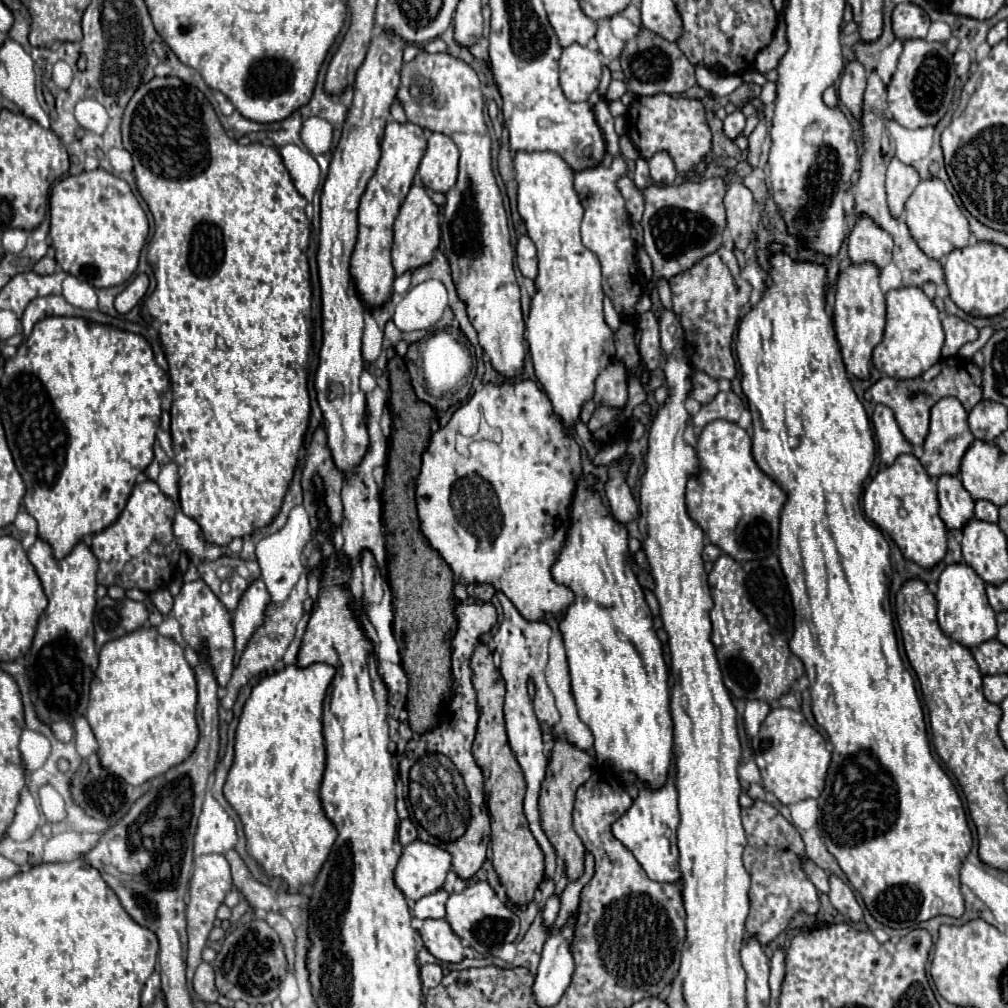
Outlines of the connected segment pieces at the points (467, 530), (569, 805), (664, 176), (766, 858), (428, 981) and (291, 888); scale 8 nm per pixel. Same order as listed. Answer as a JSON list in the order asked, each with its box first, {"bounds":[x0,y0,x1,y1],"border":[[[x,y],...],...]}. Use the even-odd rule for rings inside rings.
[{"bounds":[416,380,582,620],"border":[[[522,380],[522,382],[504,382],[504,384],[486,384],[476,396],[472,396],[464,406],[460,406],[450,422],[440,428],[438,432],[432,434],[430,438],[430,444],[426,448],[426,452],[422,454],[422,468],[420,468],[420,476],[416,480],[416,502],[418,502],[418,516],[420,516],[420,524],[422,524],[422,532],[424,536],[430,540],[430,546],[434,550],[440,552],[440,556],[446,560],[446,564],[452,568],[454,572],[454,580],[458,584],[492,584],[496,590],[504,592],[512,602],[514,606],[518,608],[518,612],[524,616],[524,618],[530,618],[530,620],[540,620],[546,612],[564,612],[572,602],[574,602],[574,594],[570,588],[566,586],[560,586],[554,582],[552,578],[552,566],[554,562],[558,560],[558,554],[566,542],[566,530],[562,530],[562,526],[566,528],[566,518],[568,518],[568,508],[572,504],[572,496],[574,496],[574,488],[576,488],[576,482],[582,474],[582,462],[580,462],[580,446],[574,442],[574,438],[568,438],[564,434],[564,428],[562,424],[556,420],[554,412],[552,412],[552,404],[548,400],[548,396],[538,388],[536,382],[532,380]],[[482,408],[498,408],[498,422],[490,422],[492,426],[500,426],[502,430],[502,442],[500,444],[494,444],[494,442],[478,442],[474,444],[476,448],[470,448],[470,456],[464,458],[460,456],[456,450],[454,450],[454,438],[456,438],[456,432],[462,432],[462,434],[472,434],[476,436],[478,432],[478,424],[480,424],[480,416],[482,416]]]},{"bounds":[540,740,594,882],"border":[[[556,740],[554,750],[552,750],[552,758],[548,762],[548,770],[546,770],[546,780],[542,784],[542,792],[540,792],[540,820],[542,820],[542,830],[546,832],[550,844],[554,846],[558,858],[564,860],[566,864],[566,878],[570,882],[578,880],[584,872],[584,844],[578,838],[578,834],[572,828],[572,810],[574,810],[574,794],[578,790],[578,786],[582,786],[582,782],[586,782],[592,774],[594,768],[594,758],[584,752],[578,750],[576,746]]]},{"bounds":[650,152,676,184],"border":[[[656,152],[650,160],[650,176],[656,184],[672,184],[676,180],[676,168],[668,152]]]},{"bounds":[742,800,820,946],"border":[[[756,800],[752,808],[742,808],[742,822],[748,844],[744,848],[744,866],[752,876],[750,914],[746,920],[748,936],[758,936],[762,946],[784,932],[792,916],[800,910],[816,914],[820,908],[818,892],[802,870],[804,842],[798,830],[770,804]]]},{"bounds":[420,964,442,988],"border":[[[424,964],[420,970],[420,980],[426,988],[436,986],[442,980],[442,968],[440,964]]]},{"bounds":[224,664,338,892],"border":[[[312,664],[308,668],[288,666],[262,678],[244,704],[244,712],[236,730],[236,756],[224,784],[224,796],[242,820],[248,854],[270,878],[284,880],[288,892],[300,892],[302,886],[314,884],[338,836],[320,802],[320,782],[326,766],[322,702],[332,678],[334,668],[328,664]]]}]

